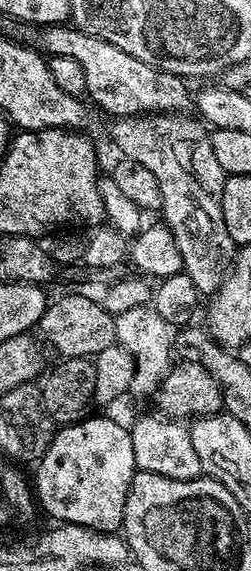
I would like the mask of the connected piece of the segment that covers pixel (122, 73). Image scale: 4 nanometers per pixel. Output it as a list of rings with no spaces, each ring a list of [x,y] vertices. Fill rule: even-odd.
[[[67,22],[40,27],[38,32],[40,44],[38,47],[48,57],[73,58],[85,70],[86,95],[92,96],[105,111],[112,112],[112,117],[122,118],[161,112],[179,114],[190,109],[187,108],[190,104],[192,107],[193,96],[187,93],[188,81],[184,77],[163,72],[152,64],[141,62],[141,58],[125,54],[125,50],[113,46],[113,42],[105,42],[105,38],[85,34]]]

